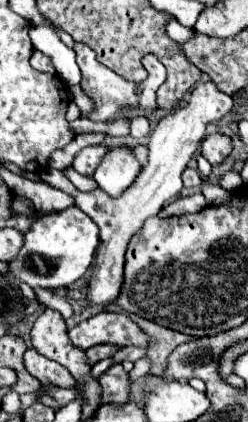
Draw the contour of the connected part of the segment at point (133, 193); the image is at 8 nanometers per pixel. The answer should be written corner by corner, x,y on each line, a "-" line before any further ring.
214,82
198,84
192,90
190,102
184,108
172,110
164,120
158,122
148,142
148,162
146,166
142,166
136,182
124,194
120,194
120,198
112,198
104,194
104,190
100,188
92,192
80,192
60,170
46,170
42,174
42,180
46,184
68,192
76,200
74,204
82,212
86,212
94,220
94,224
100,228
100,246
96,250
96,264
92,268
92,276
90,276
90,284
86,292
86,300
92,312
104,310
108,304
116,300
116,296
120,296
120,288
124,282
124,254
126,254
126,246
130,238
142,228
146,218
158,216
162,206
180,194
182,190
180,176
186,164
190,162
190,158
194,156
198,144
202,142
206,126
214,120
220,120
230,110
232,110
232,98
220,92

